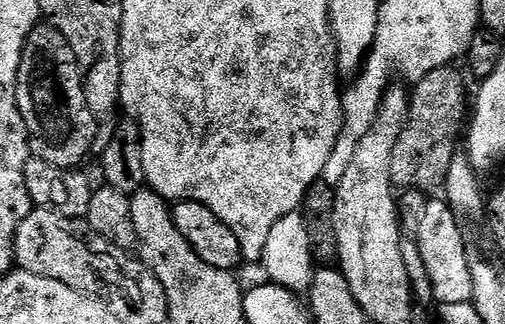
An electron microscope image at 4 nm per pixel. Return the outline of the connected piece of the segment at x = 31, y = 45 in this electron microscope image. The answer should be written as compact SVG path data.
M47 23L37 24L26 39L22 61L18 67L16 98L18 111L22 111L22 119L26 123L28 147L33 158L40 158L56 168L72 171L77 168L75 165L83 163L88 152L93 152L98 126L94 115L90 115L90 107L86 107L84 77L74 59L74 51L70 51L70 43L66 43L59 31Z

